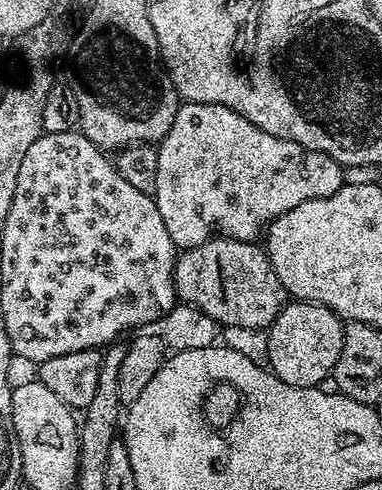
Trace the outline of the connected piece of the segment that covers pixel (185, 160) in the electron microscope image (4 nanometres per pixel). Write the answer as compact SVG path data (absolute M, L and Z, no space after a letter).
M183 102L173 120L173 128L169 128L163 141L158 143L157 151L157 184L153 197L157 204L157 212L161 212L161 220L165 220L165 228L169 231L173 244L180 251L200 246L202 242L208 241L212 236L232 238L242 242L255 242L258 239L258 234L260 237L277 216L297 208L297 204L305 204L305 200L333 196L333 192L337 192L345 185L343 180L344 167L340 166L338 162L334 162L329 156L325 156L325 152L310 150L293 140L281 140L277 136L269 136L269 132L261 132L261 128L257 128L257 124L249 124L249 120L245 120L245 116L241 116L236 110L230 110L217 104Z

